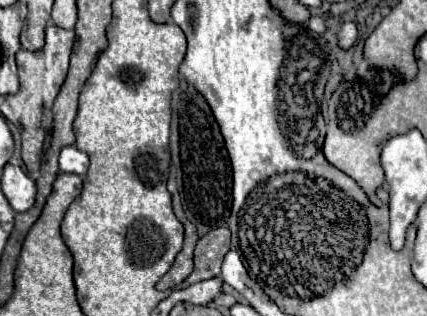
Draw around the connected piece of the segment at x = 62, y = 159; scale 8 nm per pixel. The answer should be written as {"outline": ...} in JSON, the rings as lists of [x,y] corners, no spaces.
{"outline":[[[65,146],[59,156],[59,168],[61,172],[73,172],[85,176],[89,168],[89,156],[81,152],[77,146]]]}

